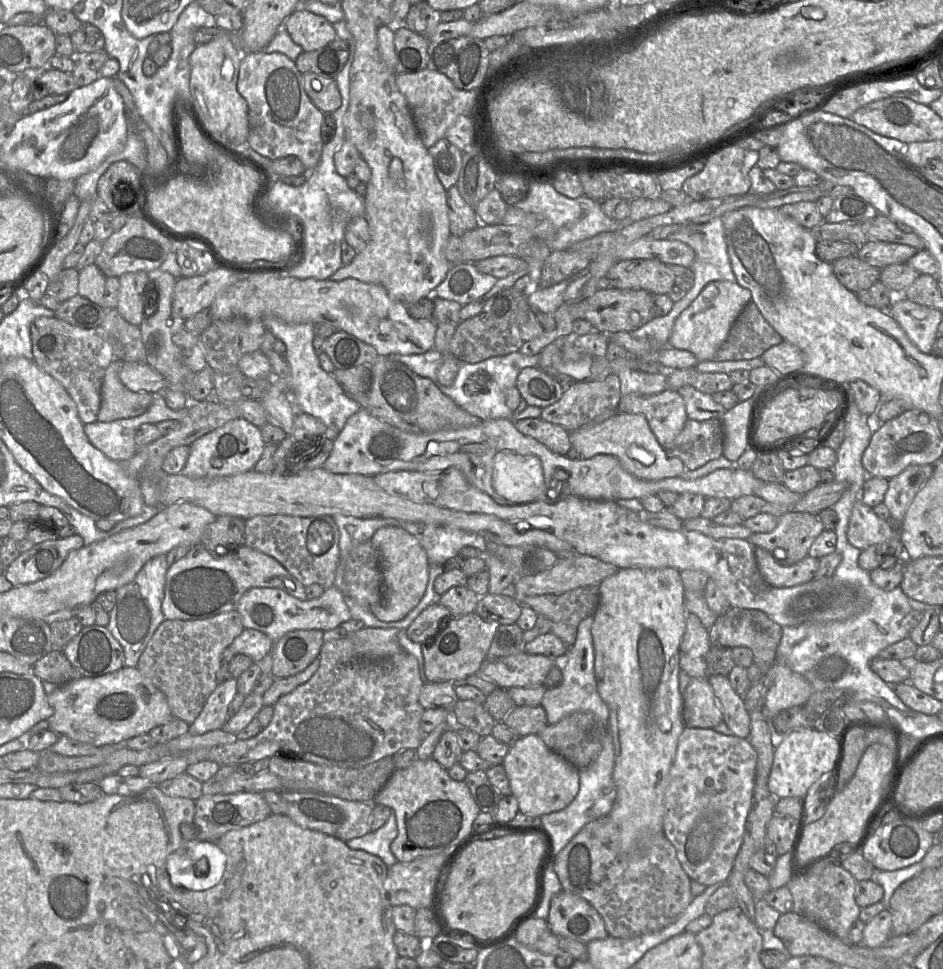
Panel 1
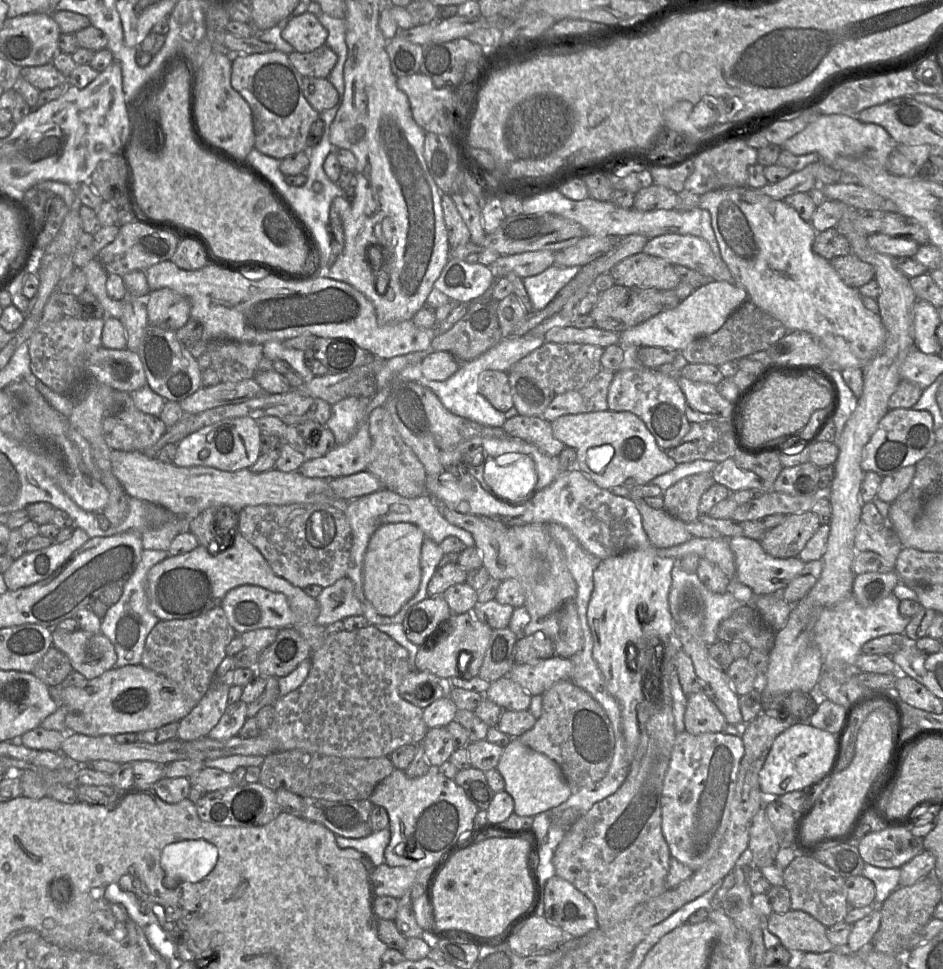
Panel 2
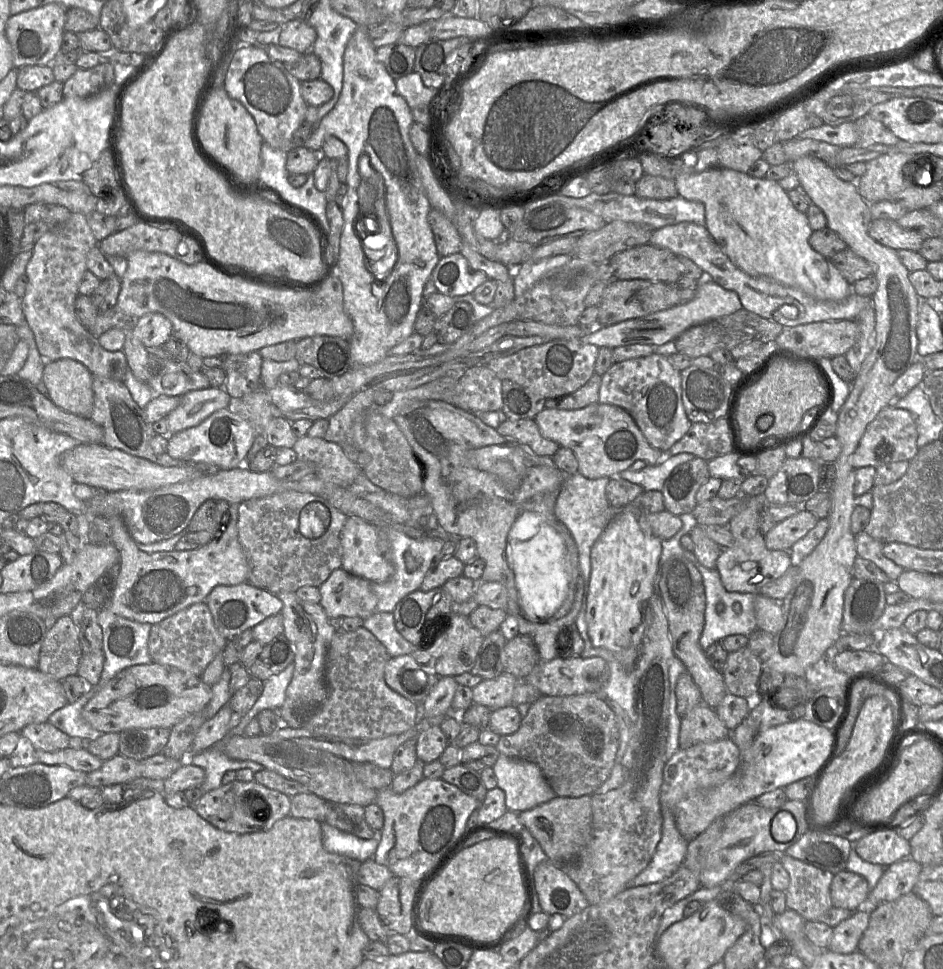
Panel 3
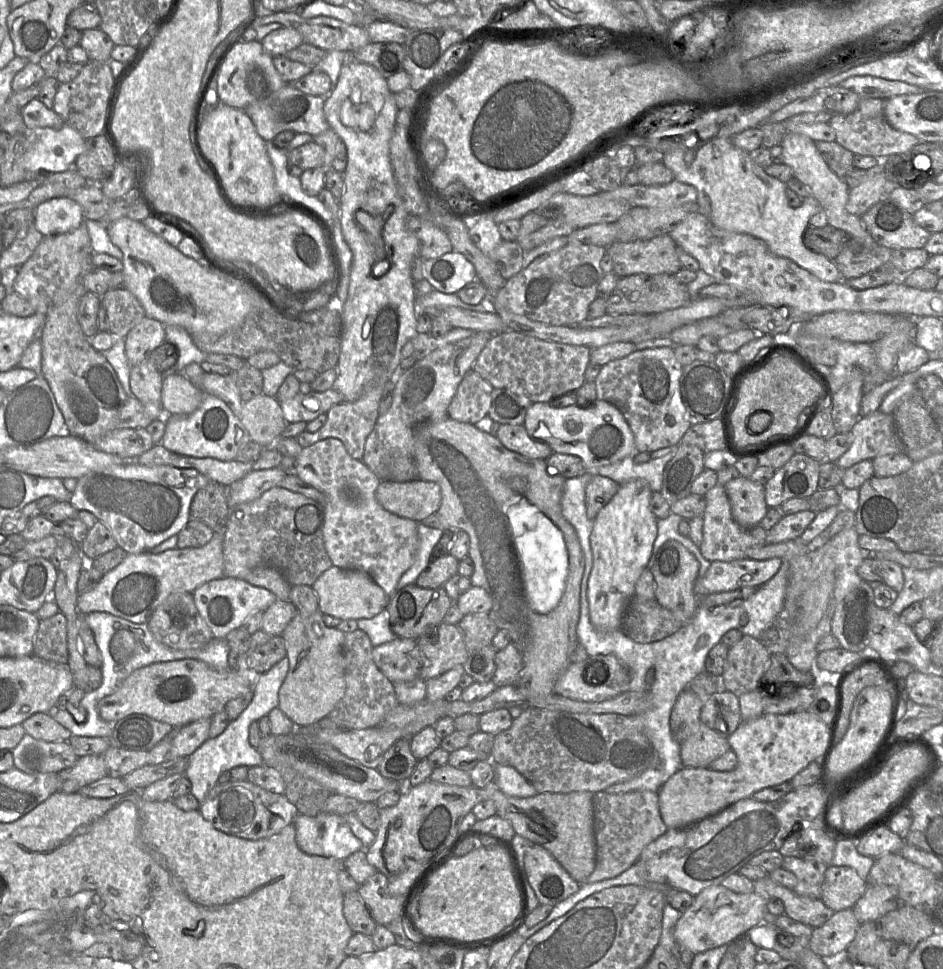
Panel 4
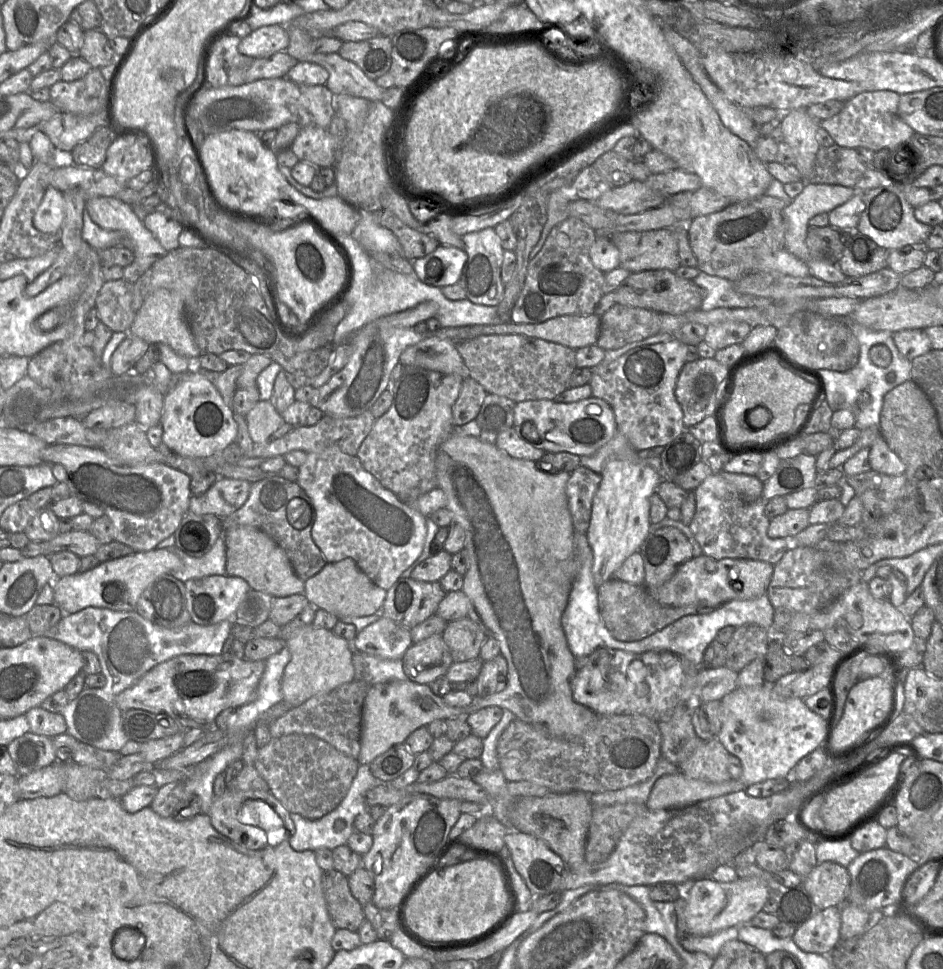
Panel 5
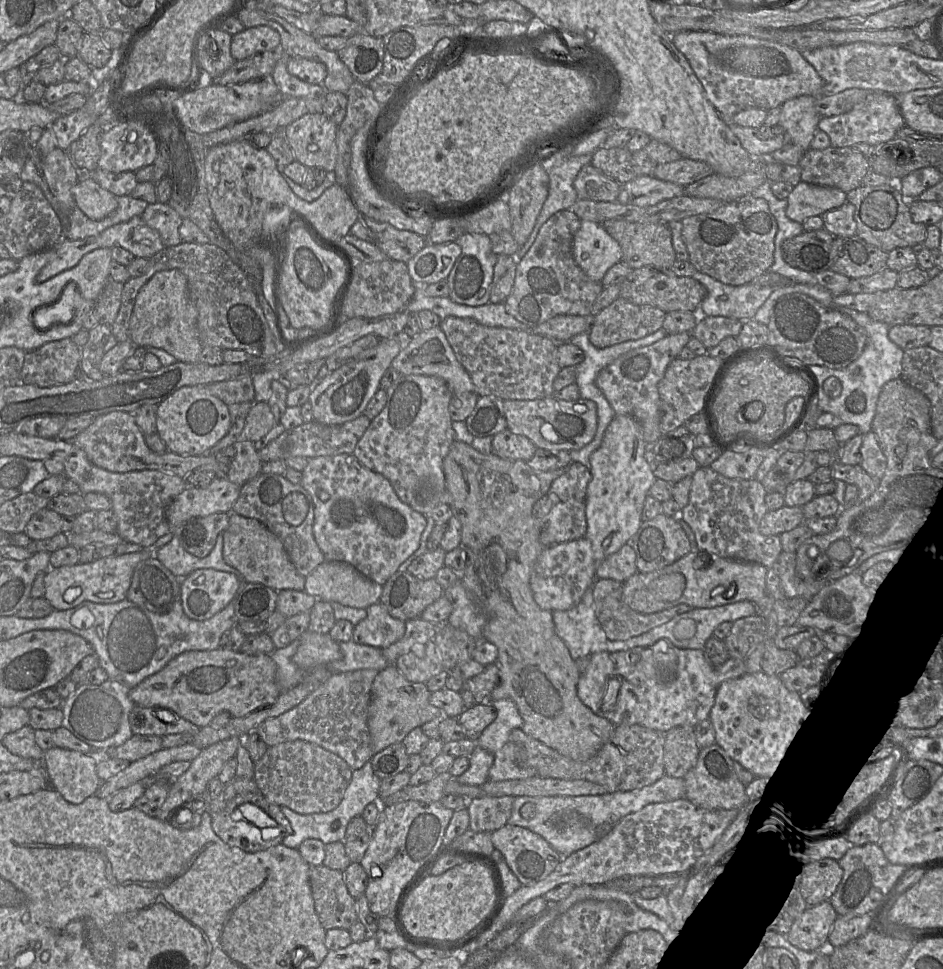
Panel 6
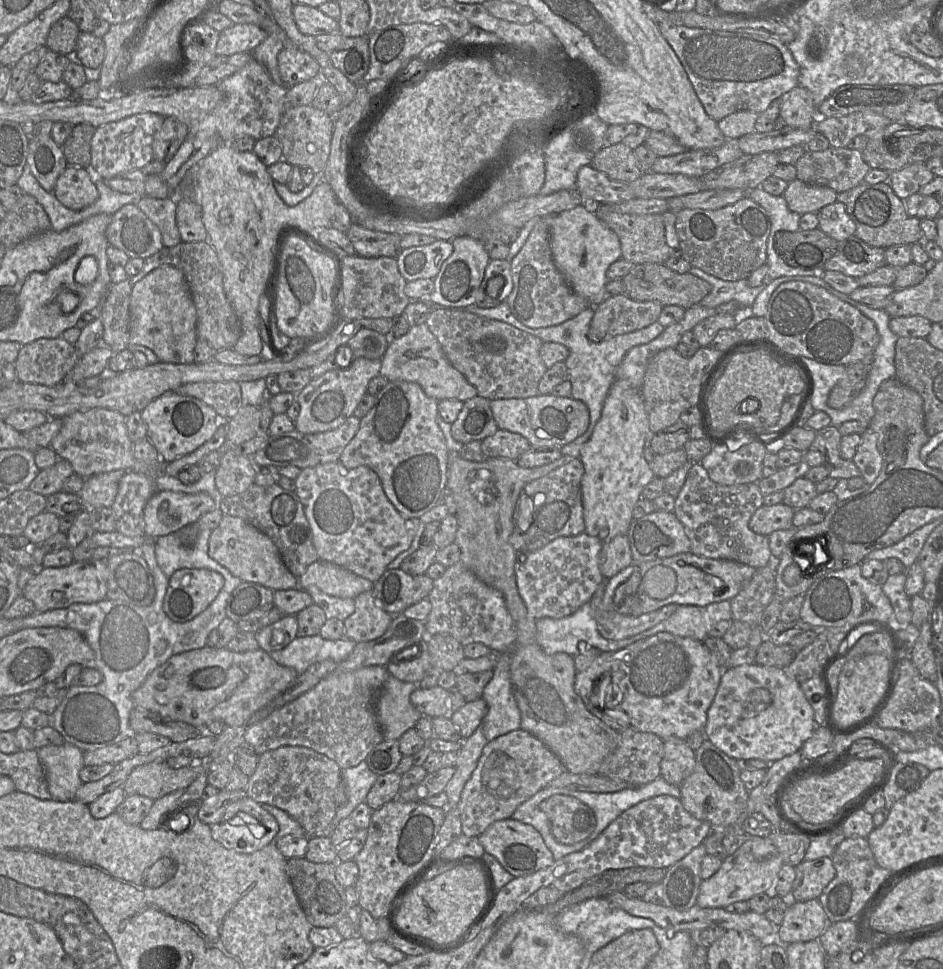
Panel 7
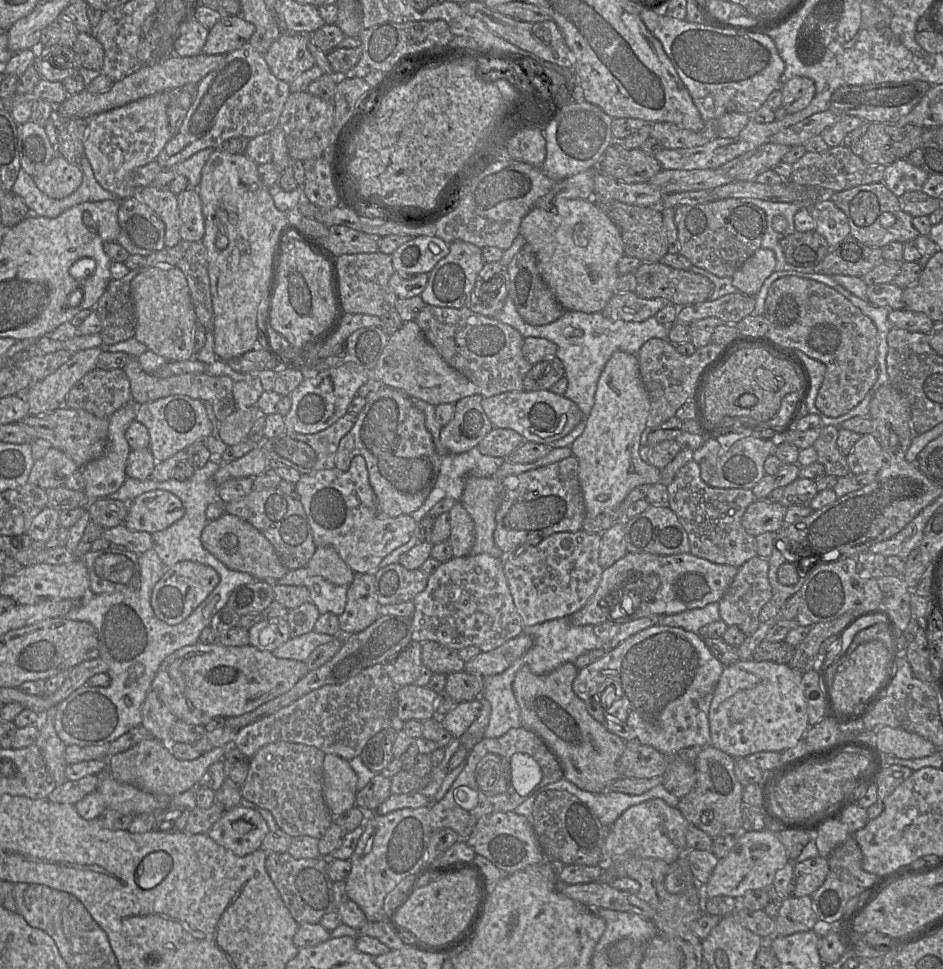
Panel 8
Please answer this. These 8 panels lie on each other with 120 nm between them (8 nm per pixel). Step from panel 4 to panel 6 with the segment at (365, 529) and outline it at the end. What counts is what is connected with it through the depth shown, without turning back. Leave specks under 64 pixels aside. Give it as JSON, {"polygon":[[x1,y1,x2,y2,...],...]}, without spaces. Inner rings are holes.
{"polygon":[[353,454,308,459,301,473,300,485,309,493,314,507,313,536,325,560,345,562,383,586,419,548,427,516,403,503,383,475,364,467]]}

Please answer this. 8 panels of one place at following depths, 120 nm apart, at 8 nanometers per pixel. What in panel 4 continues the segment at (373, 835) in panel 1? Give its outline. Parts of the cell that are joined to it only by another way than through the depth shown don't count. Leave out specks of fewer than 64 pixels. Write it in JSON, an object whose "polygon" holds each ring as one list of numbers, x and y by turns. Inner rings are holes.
{"polygon":[[319,813,316,817,309,817,298,814,293,823,296,843,306,854,344,861,351,854,364,849,345,816]]}

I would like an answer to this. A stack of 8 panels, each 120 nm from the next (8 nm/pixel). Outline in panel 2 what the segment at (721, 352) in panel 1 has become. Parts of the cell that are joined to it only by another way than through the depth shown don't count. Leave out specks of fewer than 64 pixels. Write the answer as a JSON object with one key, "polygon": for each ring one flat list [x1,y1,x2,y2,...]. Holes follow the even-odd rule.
{"polygon":[[745,301,738,307,716,332,700,336,683,350,678,351,688,363,721,365,728,361,737,361,752,353,766,351,783,338,788,329,777,319,764,313,751,301]]}

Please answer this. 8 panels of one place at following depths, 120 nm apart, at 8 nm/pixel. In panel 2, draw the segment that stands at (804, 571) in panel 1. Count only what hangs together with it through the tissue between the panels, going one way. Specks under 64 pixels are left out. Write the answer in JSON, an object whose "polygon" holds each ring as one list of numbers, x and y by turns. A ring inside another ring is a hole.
{"polygon":[[732,537,729,539,729,545,735,557,735,579,751,588,756,596,780,593,806,564,798,557,772,557,763,549,760,541,747,537]]}

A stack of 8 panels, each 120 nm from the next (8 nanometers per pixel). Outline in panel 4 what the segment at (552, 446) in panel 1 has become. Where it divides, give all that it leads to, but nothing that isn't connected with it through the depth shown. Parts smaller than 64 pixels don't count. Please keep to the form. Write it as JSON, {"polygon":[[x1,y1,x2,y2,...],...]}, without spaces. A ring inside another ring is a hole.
{"polygon":[[501,424,496,434,507,449,524,457,547,460,553,453,548,444,530,437,524,425]]}

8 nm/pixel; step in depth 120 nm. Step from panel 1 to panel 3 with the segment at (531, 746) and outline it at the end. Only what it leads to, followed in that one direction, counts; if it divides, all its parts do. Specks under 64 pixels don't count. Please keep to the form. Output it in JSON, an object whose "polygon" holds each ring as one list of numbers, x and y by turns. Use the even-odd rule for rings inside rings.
{"polygon":[[499,754,493,770,497,787,505,793,507,811,520,813,556,796,534,763]]}

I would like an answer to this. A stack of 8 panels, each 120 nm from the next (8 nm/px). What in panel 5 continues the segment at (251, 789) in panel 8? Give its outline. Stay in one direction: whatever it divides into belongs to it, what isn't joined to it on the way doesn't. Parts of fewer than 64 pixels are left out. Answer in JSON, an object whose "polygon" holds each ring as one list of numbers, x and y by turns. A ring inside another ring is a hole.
{"polygon":[[290,734,271,740,258,750,254,766,269,786,269,791,291,813,317,820,333,811,346,796,357,774,357,759,352,758,313,735]]}

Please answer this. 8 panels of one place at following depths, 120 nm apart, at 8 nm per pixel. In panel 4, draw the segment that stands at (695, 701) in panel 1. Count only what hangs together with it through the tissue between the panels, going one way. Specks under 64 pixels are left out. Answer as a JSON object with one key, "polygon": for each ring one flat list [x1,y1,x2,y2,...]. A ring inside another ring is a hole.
{"polygon":[[701,723,698,730,680,744,682,765,707,768,712,761,731,749,727,737]]}

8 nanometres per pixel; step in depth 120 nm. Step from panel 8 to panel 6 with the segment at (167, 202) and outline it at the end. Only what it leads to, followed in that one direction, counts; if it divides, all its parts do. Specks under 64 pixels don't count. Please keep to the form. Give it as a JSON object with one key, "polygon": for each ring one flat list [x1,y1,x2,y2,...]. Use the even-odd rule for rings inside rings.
{"polygon":[[168,203,149,204,141,217,159,233,165,247,177,246,183,242,179,233,183,217]]}

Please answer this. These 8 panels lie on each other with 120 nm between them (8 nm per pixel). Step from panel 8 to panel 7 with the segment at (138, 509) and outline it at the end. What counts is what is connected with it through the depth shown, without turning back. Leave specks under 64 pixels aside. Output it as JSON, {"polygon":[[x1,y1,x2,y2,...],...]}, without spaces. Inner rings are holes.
{"polygon":[[157,491,144,508,145,536,156,539,177,532,184,526,196,523,202,515,214,509,216,502,206,493]]}

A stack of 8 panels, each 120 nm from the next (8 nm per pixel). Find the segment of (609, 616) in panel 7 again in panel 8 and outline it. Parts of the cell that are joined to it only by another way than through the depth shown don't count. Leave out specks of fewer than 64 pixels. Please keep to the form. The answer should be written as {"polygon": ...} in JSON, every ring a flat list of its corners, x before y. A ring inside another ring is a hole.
{"polygon":[[653,614,623,623,601,623,594,626,594,633,602,641,604,649,612,650,636,633,658,624,661,617]]}

